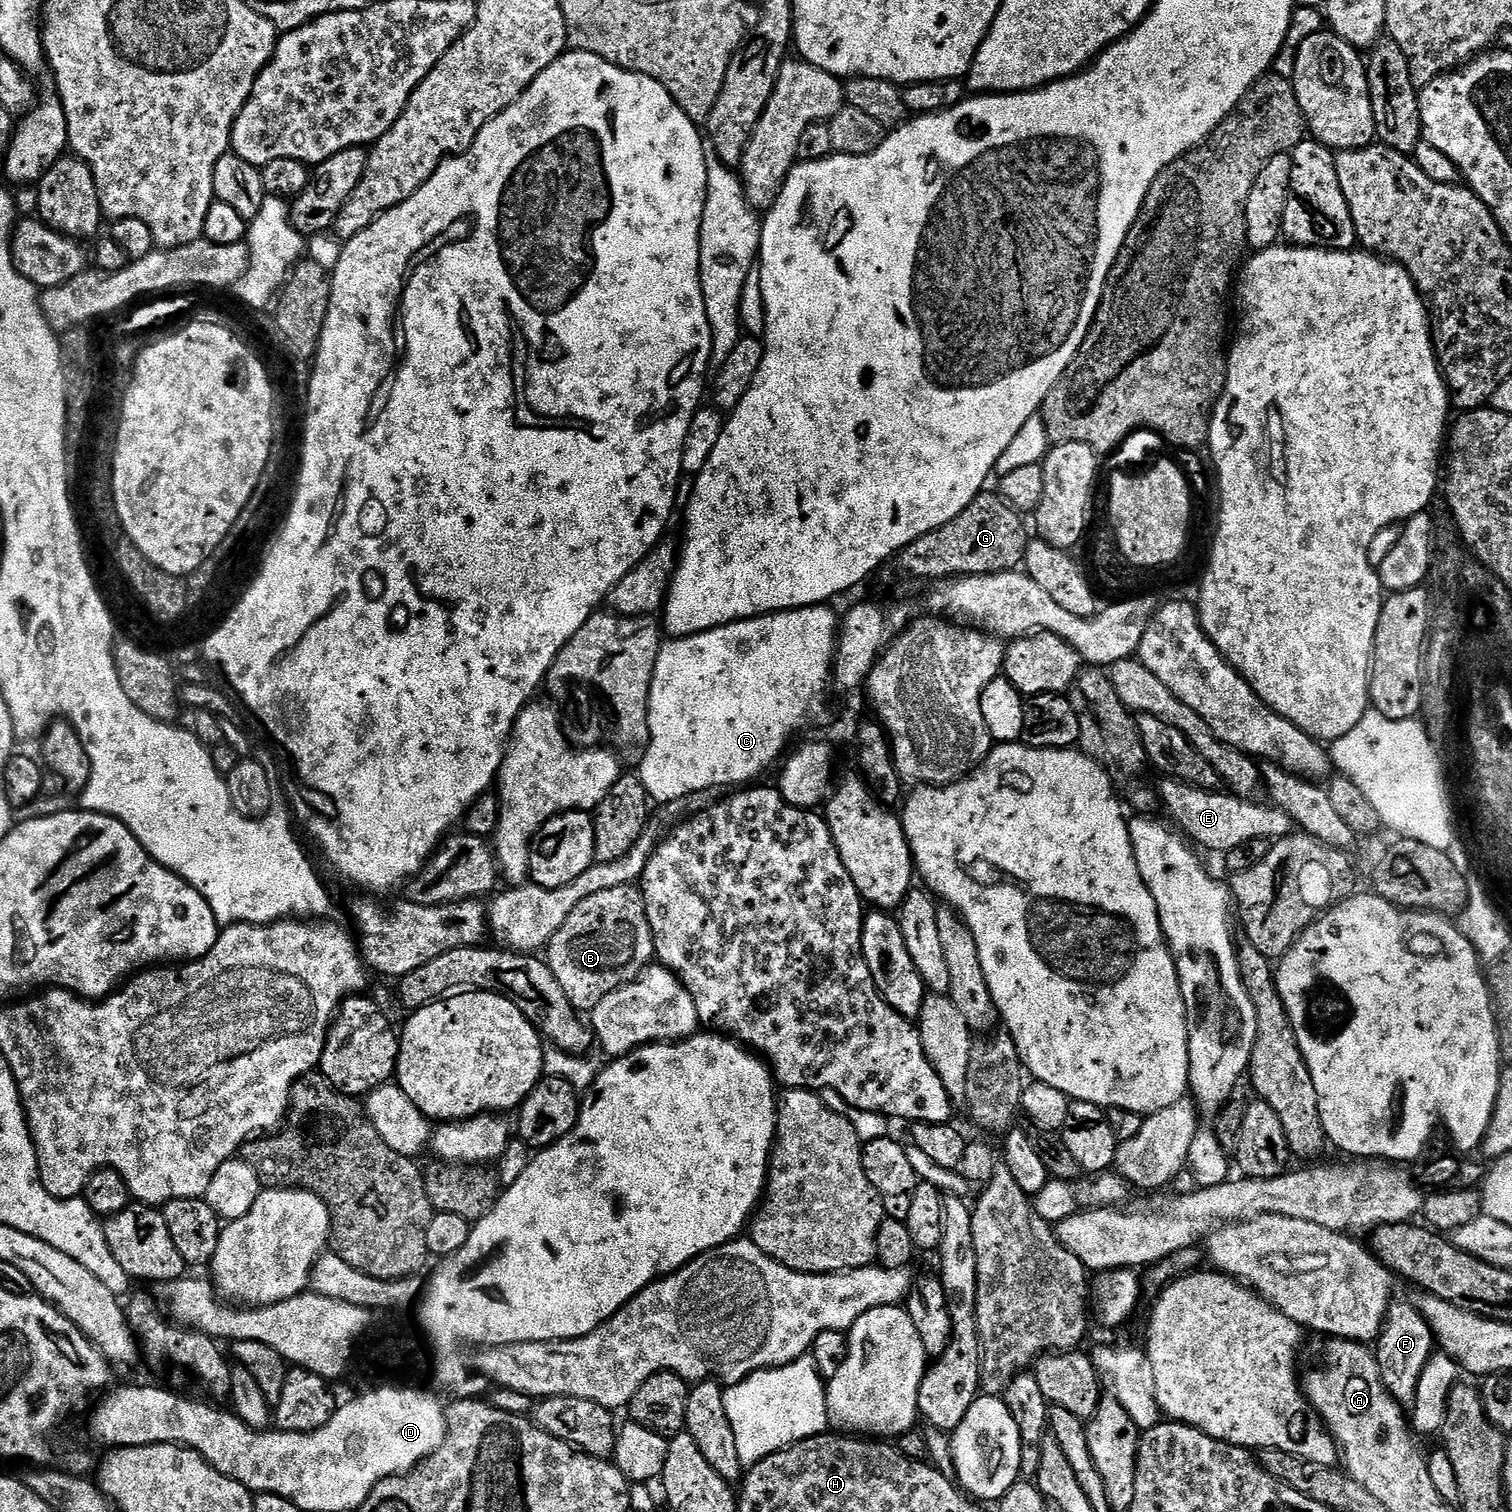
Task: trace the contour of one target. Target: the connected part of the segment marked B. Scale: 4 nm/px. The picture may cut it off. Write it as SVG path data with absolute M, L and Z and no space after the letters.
M623 884L614 890L602 890L602 894L590 894L590 898L562 922L558 934L554 934L547 946L546 962L574 1007L591 1010L606 994L640 979L655 955L644 893L639 887Z

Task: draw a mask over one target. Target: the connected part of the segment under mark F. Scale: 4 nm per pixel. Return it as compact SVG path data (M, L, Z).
M1399 1300L1388 1306L1388 1314L1384 1317L1384 1327L1380 1329L1374 1351L1380 1367L1380 1377L1388 1393L1401 1406L1411 1406L1416 1403L1416 1390L1422 1370L1434 1354L1434 1337L1419 1307L1415 1303L1407 1304L1406 1301Z

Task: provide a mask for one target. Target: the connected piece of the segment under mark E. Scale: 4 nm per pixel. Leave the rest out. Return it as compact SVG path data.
M1175 778L1161 781L1158 787L1159 803L1172 815L1171 823L1201 849L1209 848L1212 852L1223 854L1234 850L1234 846L1242 846L1242 842L1250 842L1250 838L1275 842L1293 835L1292 819L1280 808L1267 803L1255 804L1255 799L1229 794L1224 790L1209 790L1196 782Z

